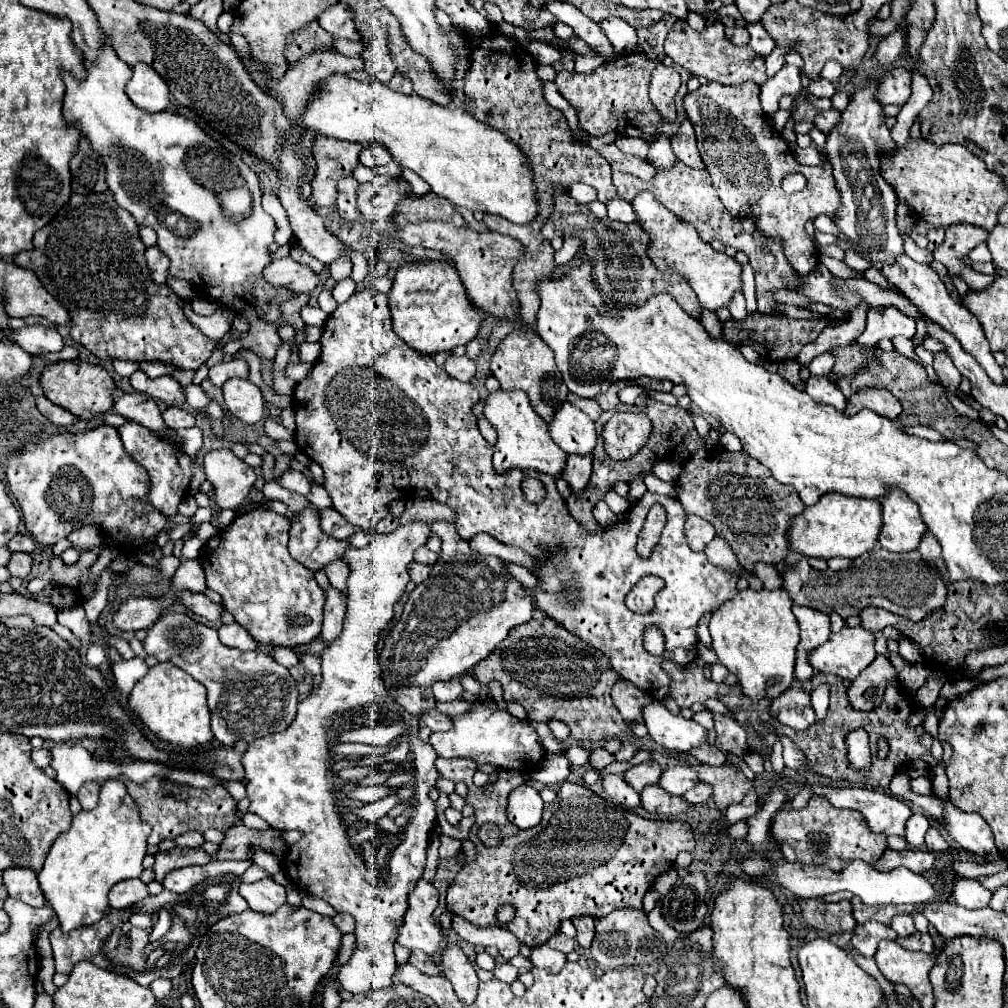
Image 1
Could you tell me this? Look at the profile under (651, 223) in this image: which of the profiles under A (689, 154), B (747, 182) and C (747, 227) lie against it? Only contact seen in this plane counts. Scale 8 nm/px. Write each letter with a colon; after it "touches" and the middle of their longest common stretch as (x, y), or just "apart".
A: apart
B: apart
C: touches (672, 213)

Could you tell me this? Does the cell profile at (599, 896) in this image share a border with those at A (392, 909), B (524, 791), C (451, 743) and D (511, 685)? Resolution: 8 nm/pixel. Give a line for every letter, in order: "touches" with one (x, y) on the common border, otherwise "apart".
A: touches (435, 766)
B: touches (525, 828)
C: touches (459, 758)
D: apart

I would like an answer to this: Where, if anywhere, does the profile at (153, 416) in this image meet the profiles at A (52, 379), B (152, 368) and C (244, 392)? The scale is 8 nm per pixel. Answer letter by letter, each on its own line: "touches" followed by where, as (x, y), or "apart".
A: touches (114, 401)
B: apart
C: apart

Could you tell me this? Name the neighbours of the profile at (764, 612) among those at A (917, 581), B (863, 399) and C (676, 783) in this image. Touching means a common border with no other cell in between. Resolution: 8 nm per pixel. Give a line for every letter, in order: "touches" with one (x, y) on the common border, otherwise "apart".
A: touches (788, 594)
B: apart
C: apart

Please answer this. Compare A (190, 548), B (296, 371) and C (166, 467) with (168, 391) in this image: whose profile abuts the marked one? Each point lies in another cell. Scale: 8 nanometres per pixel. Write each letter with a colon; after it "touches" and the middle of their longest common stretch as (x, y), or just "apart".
A: apart
B: apart
C: apart

